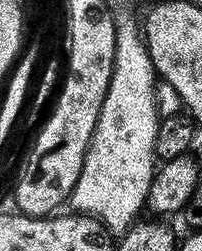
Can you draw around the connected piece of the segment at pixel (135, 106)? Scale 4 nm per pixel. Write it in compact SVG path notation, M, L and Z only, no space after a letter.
M120 18L117 26L117 42L115 43L115 63L111 83L107 87L107 95L103 99L101 114L93 137L89 140L89 150L85 152L85 162L81 168L79 179L75 183L71 194L71 205L78 214L95 217L110 234L121 235L142 216L149 199L149 188L153 182L155 172L155 139L159 114L155 91L159 84L149 52L145 46L142 30L131 18Z

